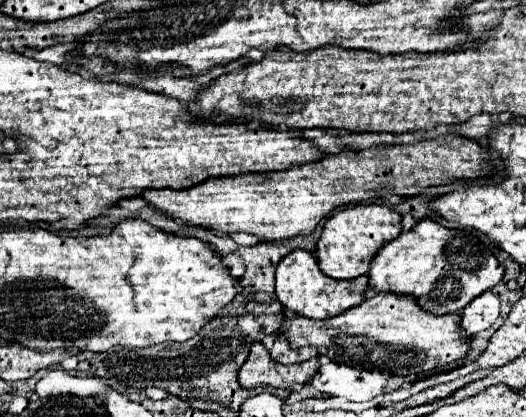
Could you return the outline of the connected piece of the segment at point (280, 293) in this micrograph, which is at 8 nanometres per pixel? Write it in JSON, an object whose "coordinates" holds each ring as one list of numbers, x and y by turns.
{"coordinates":[[294,250,288,254,278,270,276,270,276,296,284,308,294,310,298,316,306,316,312,320,326,320,338,316,352,306,364,302,364,292,368,288,368,276,360,276,354,280,334,280,320,272,318,262,308,250]]}

